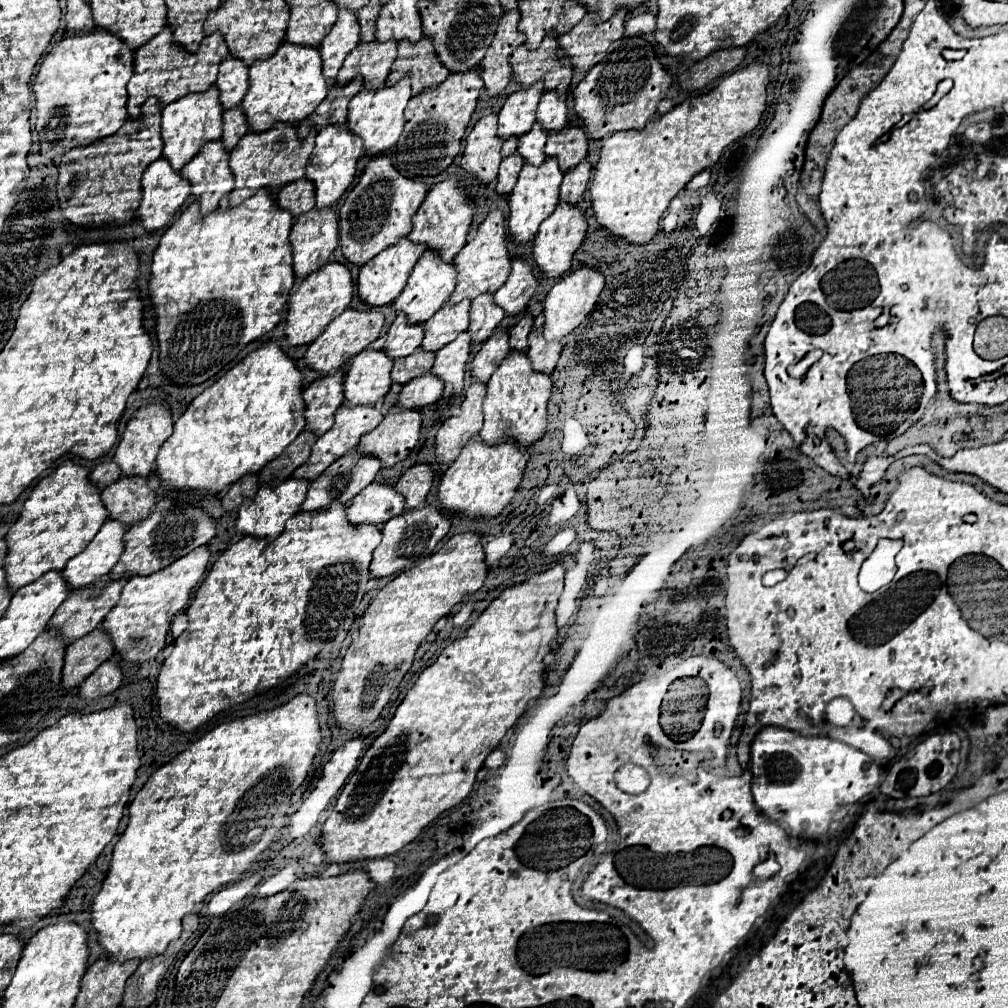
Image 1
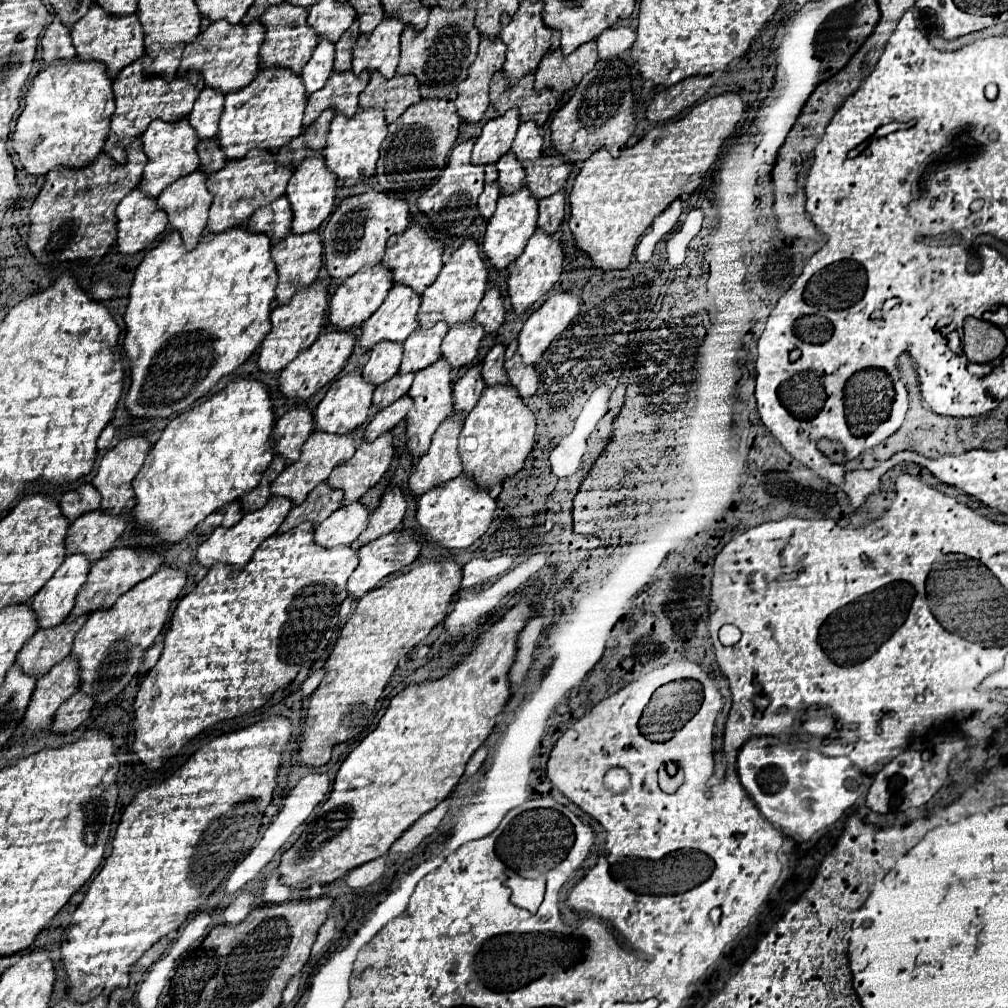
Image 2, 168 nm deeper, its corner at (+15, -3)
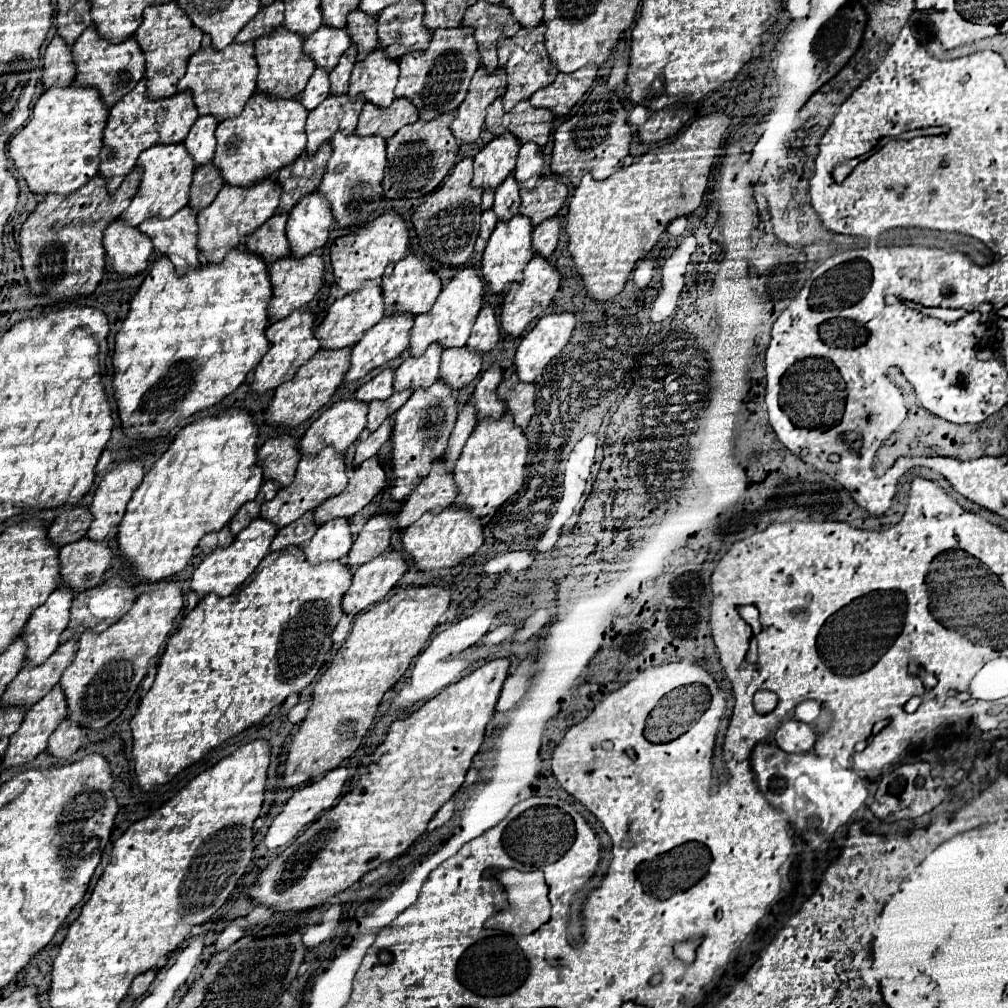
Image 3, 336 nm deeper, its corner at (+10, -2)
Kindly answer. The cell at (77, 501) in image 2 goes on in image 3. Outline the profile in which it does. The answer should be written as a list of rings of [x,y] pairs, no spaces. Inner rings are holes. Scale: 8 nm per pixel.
[[[72,506],[66,508],[48,528],[48,536],[56,546],[64,546],[66,542],[74,542],[86,536],[88,526],[92,524],[92,514],[88,506]]]

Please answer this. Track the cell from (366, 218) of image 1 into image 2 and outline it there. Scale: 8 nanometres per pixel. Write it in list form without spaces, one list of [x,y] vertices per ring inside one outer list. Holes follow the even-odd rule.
[[[367,191],[357,197],[347,197],[329,217],[323,229],[323,249],[325,249],[325,267],[333,279],[349,279],[359,269],[377,265],[383,259],[387,239],[399,235],[409,227],[409,207],[403,199],[397,199],[391,193]]]

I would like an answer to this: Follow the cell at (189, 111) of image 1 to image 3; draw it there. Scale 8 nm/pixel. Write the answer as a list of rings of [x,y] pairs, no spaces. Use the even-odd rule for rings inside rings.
[[[182,142],[154,144],[140,154],[138,162],[144,166],[142,182],[140,182],[136,196],[132,198],[132,204],[122,212],[120,218],[138,226],[140,222],[144,222],[146,218],[152,218],[152,216],[160,216],[160,218],[172,216],[178,210],[182,210],[182,206],[188,204],[190,186],[192,186],[196,166],[194,166],[194,158],[188,154],[188,150]]]

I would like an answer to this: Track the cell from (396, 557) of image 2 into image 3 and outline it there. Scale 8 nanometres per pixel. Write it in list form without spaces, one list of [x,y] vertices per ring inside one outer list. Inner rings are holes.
[[[386,550],[374,560],[356,568],[352,586],[342,600],[344,612],[358,614],[382,600],[396,586],[396,582],[404,576],[406,570],[406,560],[394,550]]]

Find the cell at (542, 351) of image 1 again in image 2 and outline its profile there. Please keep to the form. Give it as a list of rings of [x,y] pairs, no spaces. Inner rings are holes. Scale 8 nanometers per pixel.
[[[515,353],[509,361],[505,361],[505,371],[509,375],[509,383],[517,387],[521,397],[531,397],[537,391],[537,373],[533,365],[523,365],[521,355]]]

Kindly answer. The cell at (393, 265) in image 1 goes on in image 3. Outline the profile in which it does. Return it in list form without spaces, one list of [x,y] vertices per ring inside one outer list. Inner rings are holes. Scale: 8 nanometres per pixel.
[[[368,280],[360,290],[352,292],[352,294],[346,294],[344,298],[338,298],[330,306],[324,322],[316,328],[316,338],[320,340],[322,348],[352,346],[364,336],[364,332],[368,328],[372,328],[376,322],[380,322],[382,316],[384,316],[384,294],[382,294],[382,288],[374,280]]]

